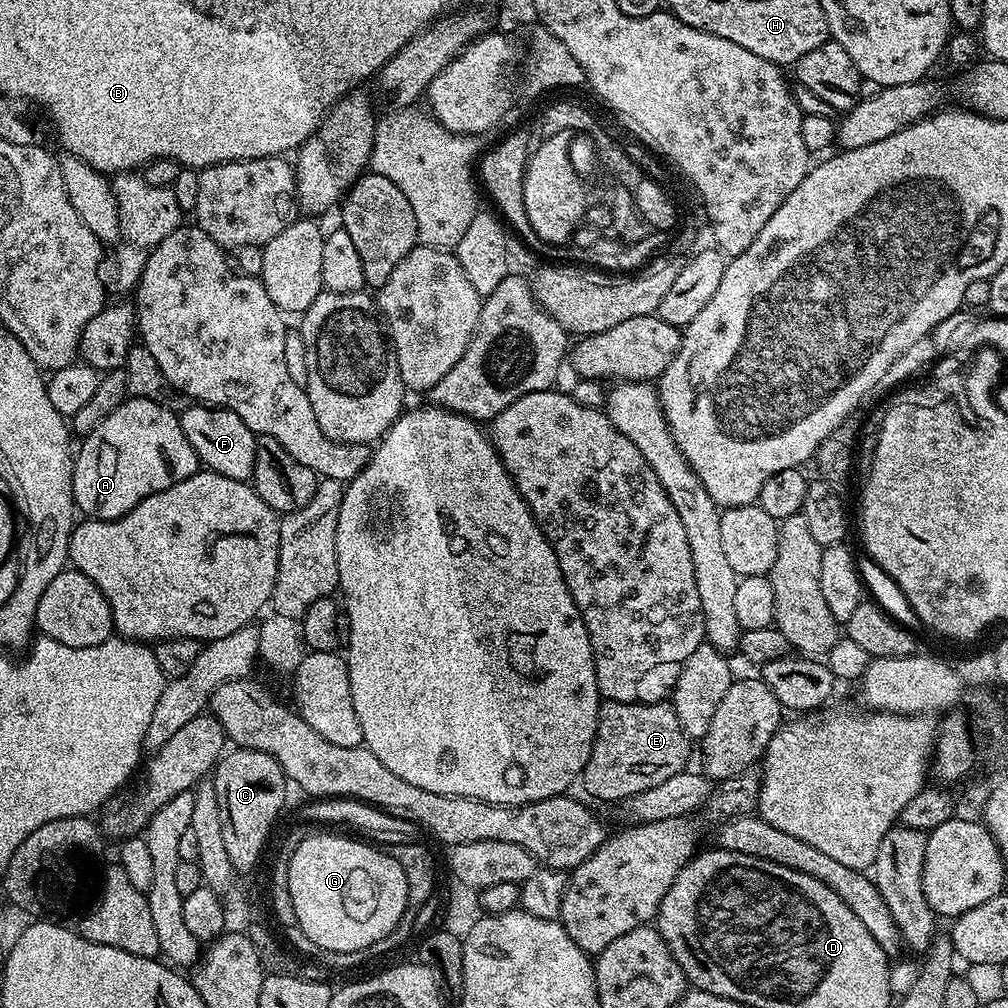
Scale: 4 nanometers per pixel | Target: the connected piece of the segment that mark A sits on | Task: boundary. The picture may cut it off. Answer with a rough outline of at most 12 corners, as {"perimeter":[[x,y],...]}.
{"perimeter":[[137,396],[79,443],[72,496],[122,518],[201,467],[179,415]]}

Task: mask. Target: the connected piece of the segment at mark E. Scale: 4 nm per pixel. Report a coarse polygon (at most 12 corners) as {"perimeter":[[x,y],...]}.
{"perimeter":[[604,700],[582,773],[623,802],[685,771],[671,703]]}

